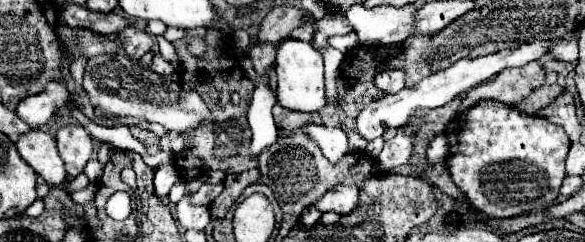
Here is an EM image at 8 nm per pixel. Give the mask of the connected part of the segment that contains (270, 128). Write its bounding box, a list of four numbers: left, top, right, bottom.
[242,57,278,157]

